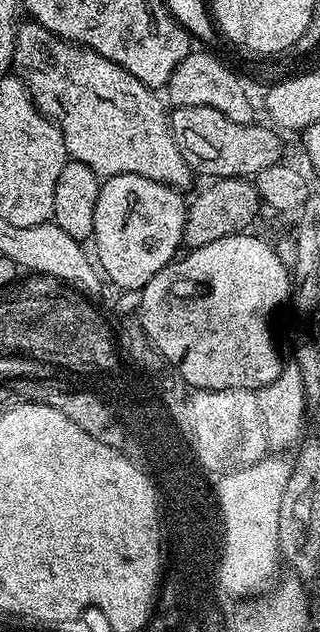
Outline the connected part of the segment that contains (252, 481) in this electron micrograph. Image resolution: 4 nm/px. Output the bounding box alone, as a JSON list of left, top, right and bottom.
[216,456,293,600]

